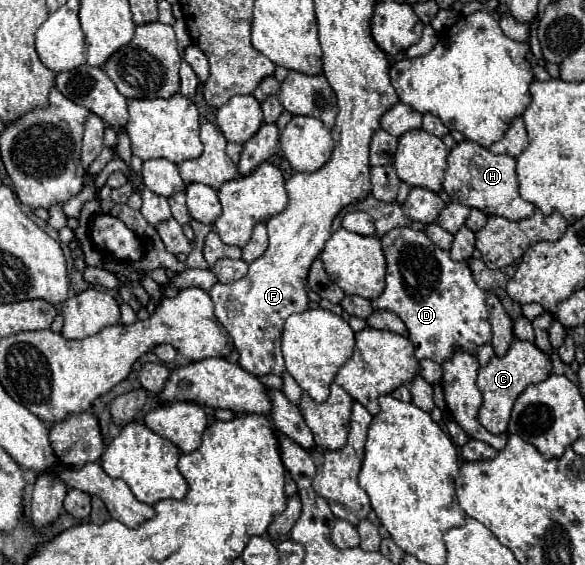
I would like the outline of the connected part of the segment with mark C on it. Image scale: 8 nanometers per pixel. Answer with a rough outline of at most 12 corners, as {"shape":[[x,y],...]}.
{"shape":[[513,340],[479,368],[477,420],[503,434],[517,396],[551,374],[533,342]]}

